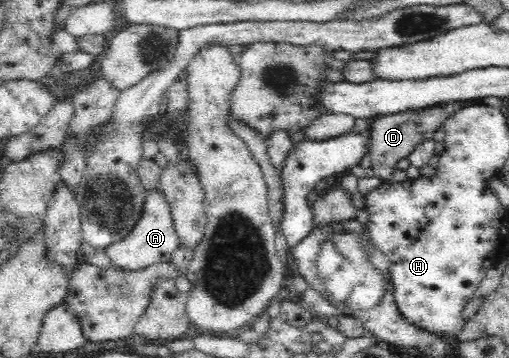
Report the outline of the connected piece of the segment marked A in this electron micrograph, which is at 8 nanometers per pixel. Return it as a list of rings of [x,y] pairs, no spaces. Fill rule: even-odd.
[[[150,187],[150,189],[145,189],[143,209],[133,231],[130,231],[124,239],[109,246],[105,252],[114,266],[140,270],[144,267],[149,267],[151,264],[163,261],[162,259],[170,261],[172,254],[179,245],[181,245],[181,242],[174,226],[172,208],[170,208],[161,187]]]

